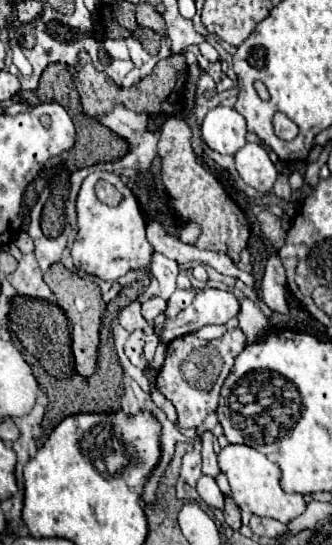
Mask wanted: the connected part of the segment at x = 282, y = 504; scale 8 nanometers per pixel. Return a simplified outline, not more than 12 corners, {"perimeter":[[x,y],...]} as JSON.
{"perimeter":[[244,444],[220,450],[240,510],[284,524],[306,510],[280,466]]}

